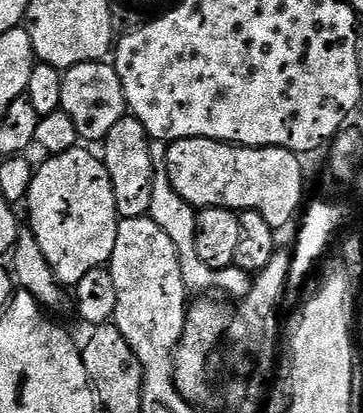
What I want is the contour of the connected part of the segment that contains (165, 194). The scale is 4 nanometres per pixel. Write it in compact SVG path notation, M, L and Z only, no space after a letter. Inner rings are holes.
M156 141L151 142L151 161L155 165L155 177L153 178L155 185L151 192L151 209L149 210L148 218L153 219L155 225L159 225L159 229L163 229L163 233L167 233L167 237L171 237L171 241L175 241L175 249L179 253L179 261L181 262L183 281L190 292L220 293L222 296L228 297L230 300L234 299L233 301L245 299L247 293L253 287L254 276L250 274L250 272L244 271L235 266L225 267L221 271L216 271L215 269L211 269L211 265L203 265L203 261L199 261L199 252L195 250L198 208L192 207L190 203L183 201L183 197L179 197L179 193L175 193L175 185L171 185L171 177L167 177L167 157L165 156L165 149L166 144Z

